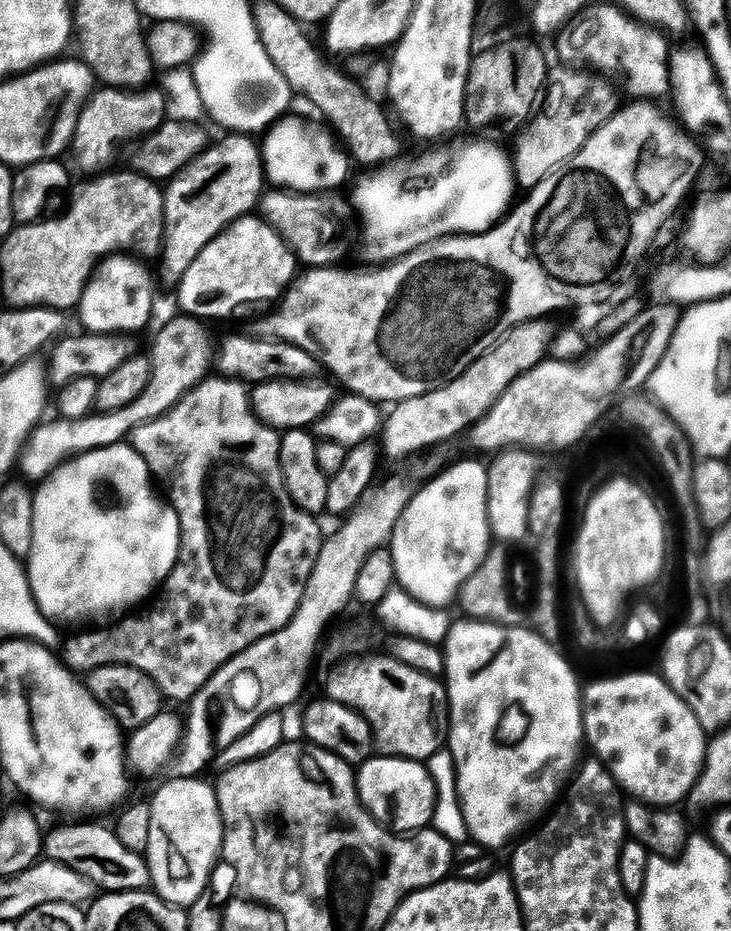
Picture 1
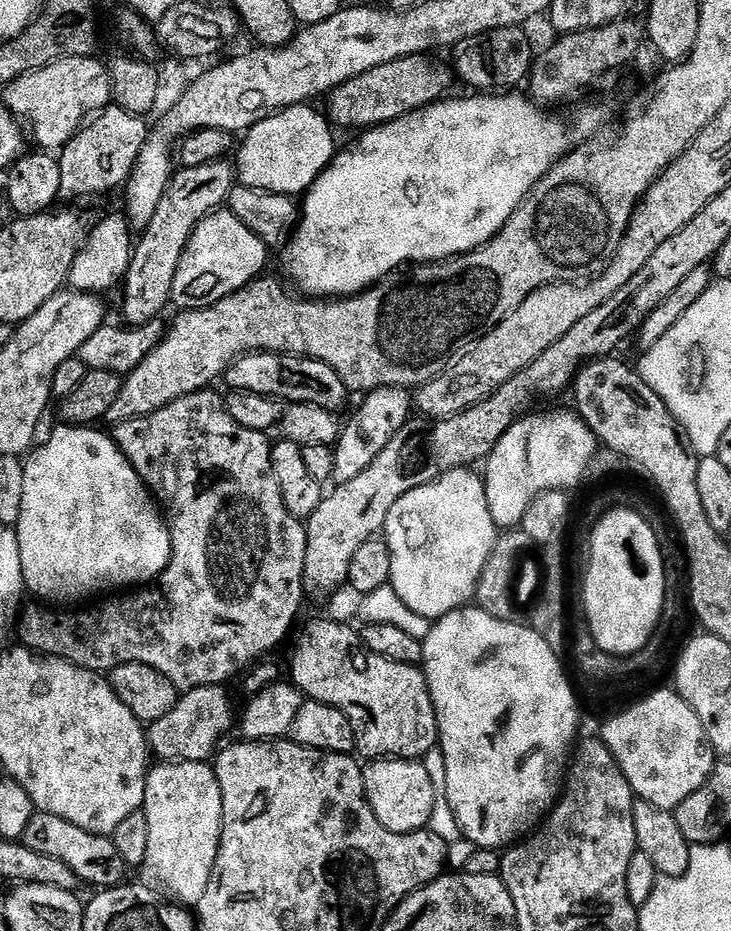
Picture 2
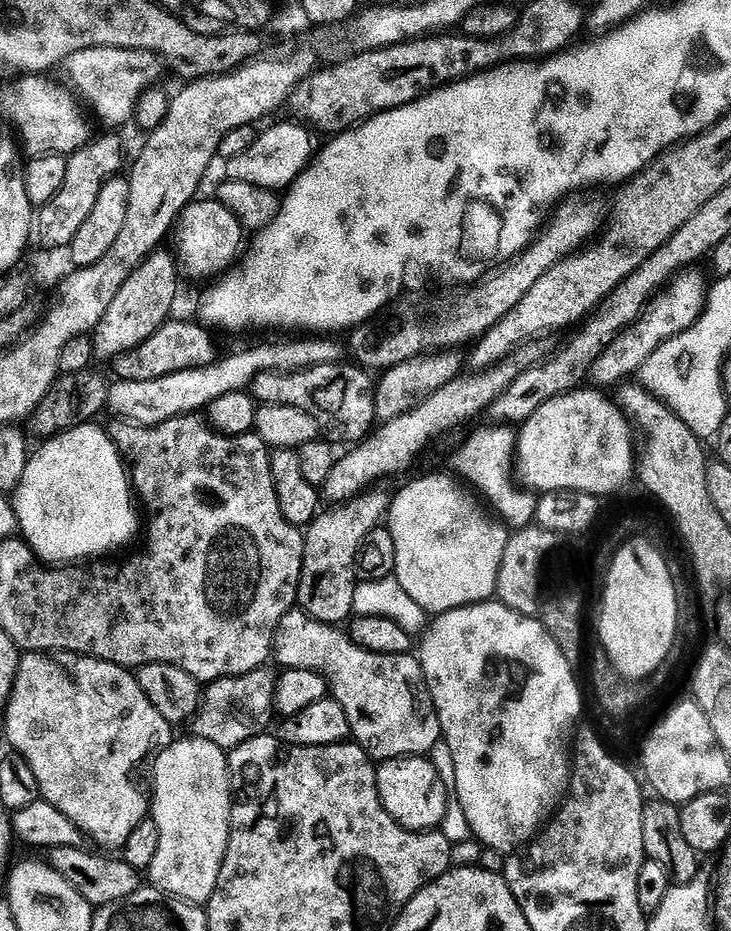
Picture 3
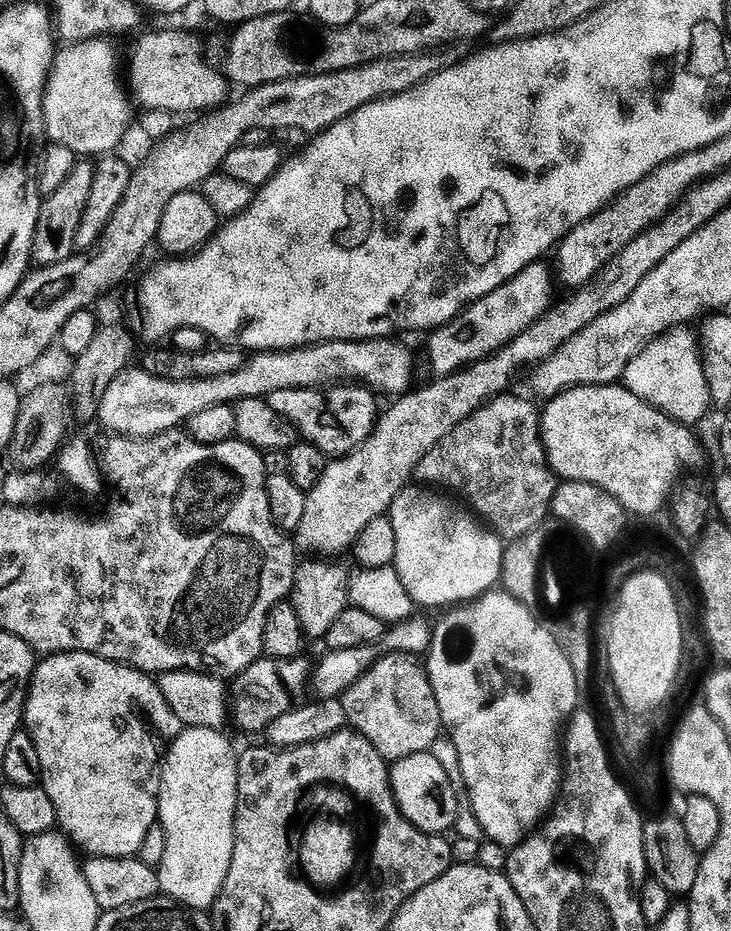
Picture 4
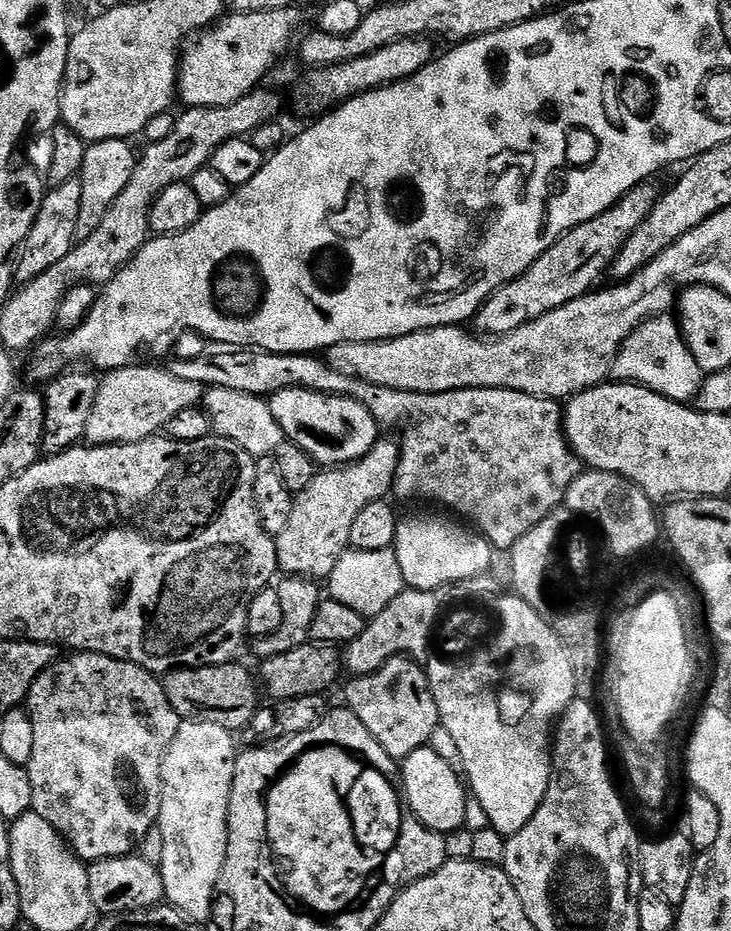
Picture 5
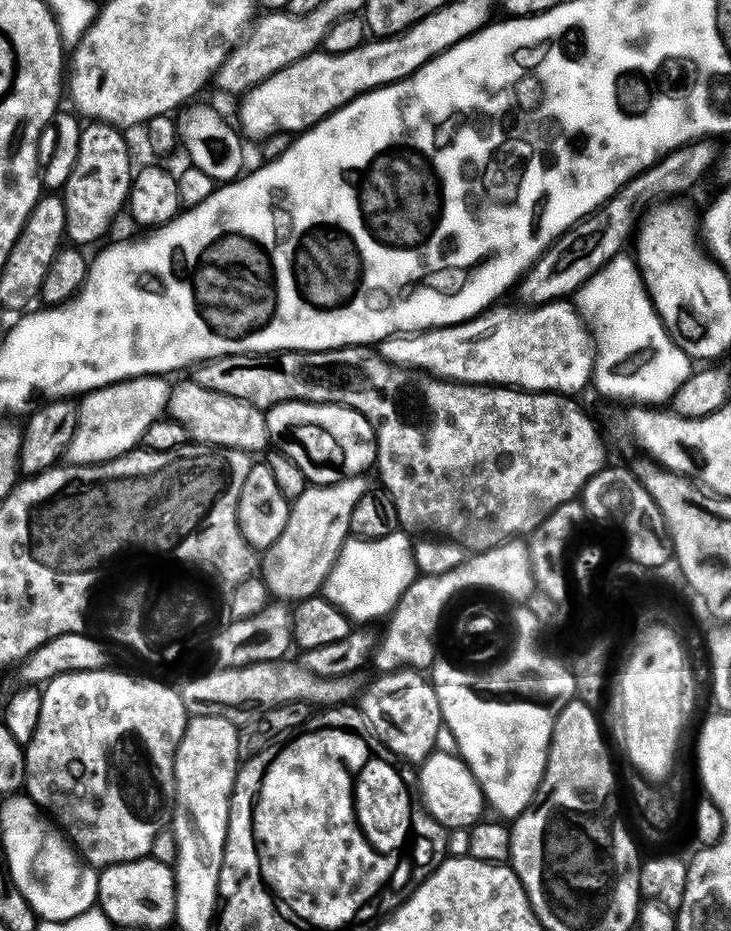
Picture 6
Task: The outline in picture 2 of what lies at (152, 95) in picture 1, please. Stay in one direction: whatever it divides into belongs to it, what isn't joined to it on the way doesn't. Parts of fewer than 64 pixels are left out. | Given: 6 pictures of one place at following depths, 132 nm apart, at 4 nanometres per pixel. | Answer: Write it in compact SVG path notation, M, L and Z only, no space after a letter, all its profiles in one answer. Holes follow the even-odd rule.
M117 106L103 109L95 119L85 123L76 133L76 137L59 153L62 170L61 193L65 197L90 196L112 192L119 184L120 187L127 185L138 154L142 154L142 146L146 146L149 131L149 121L143 115L136 115Z

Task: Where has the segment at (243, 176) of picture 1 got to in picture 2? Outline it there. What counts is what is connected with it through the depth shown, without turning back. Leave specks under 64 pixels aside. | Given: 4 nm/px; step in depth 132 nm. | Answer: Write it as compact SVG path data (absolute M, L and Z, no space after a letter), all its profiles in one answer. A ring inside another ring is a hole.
M227 159L215 160L206 166L194 166L193 168L180 168L173 175L172 181L168 183L166 194L158 202L158 210L154 210L154 218L143 225L141 234L134 244L134 255L132 265L128 269L128 274L124 287L127 291L124 294L124 316L123 319L129 325L145 324L157 319L161 315L160 311L164 307L169 307L172 299L172 287L174 286L174 274L178 274L178 266L182 262L184 252L188 248L192 235L199 224L208 217L211 212L223 209L227 205L228 198L232 194L232 189L237 187L238 172L235 167L228 165Z

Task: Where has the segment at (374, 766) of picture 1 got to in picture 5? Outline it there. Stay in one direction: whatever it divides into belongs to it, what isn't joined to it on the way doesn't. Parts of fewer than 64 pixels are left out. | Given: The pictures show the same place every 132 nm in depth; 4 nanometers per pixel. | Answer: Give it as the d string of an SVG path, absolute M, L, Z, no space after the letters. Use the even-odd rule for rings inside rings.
M432 747L419 748L403 761L402 792L408 807L425 828L430 828L435 833L447 834L465 827L470 799L465 781L461 773L451 768Z

